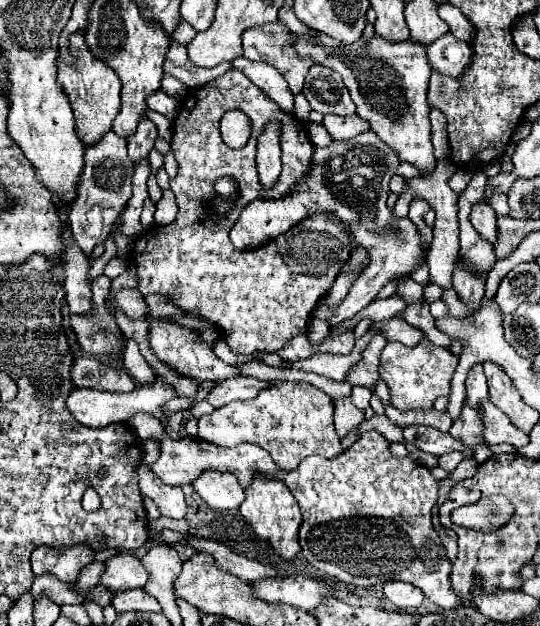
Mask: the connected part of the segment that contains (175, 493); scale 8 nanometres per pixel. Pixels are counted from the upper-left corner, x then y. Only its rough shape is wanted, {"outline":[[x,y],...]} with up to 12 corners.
{"outline":[[138,464],[140,492],[166,518],[184,518],[186,500],[178,486],[166,486]]}

